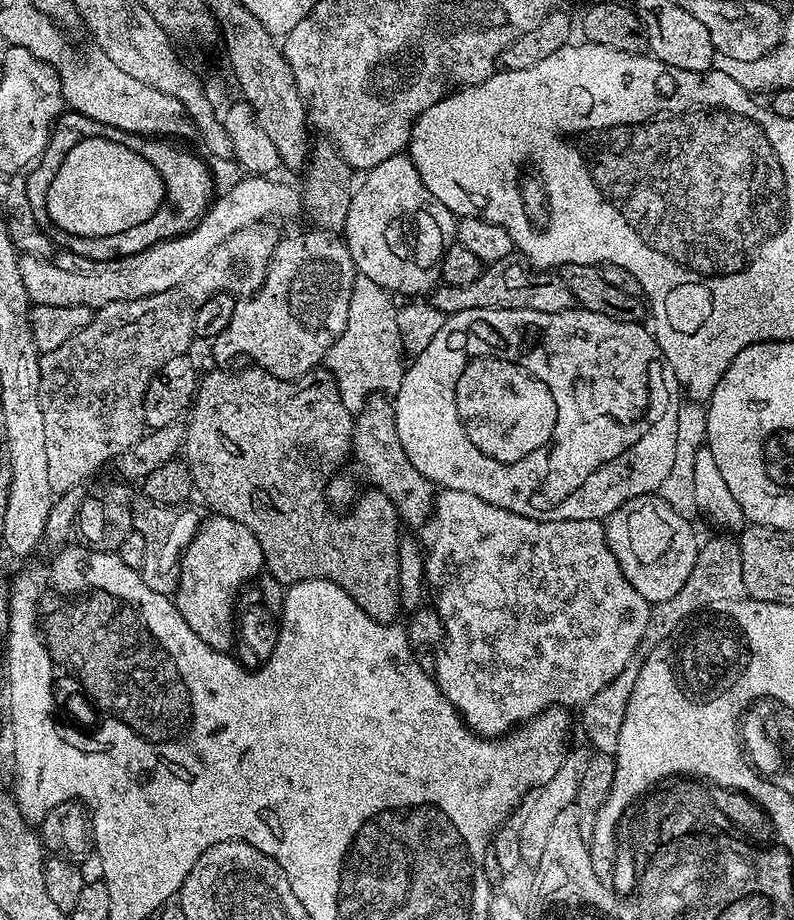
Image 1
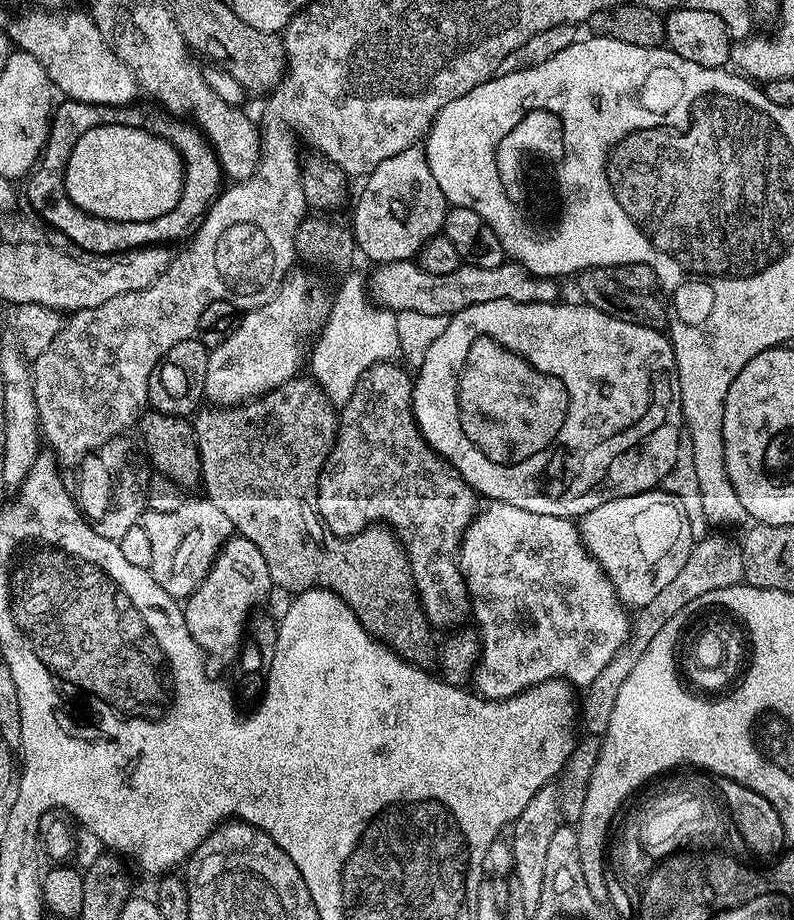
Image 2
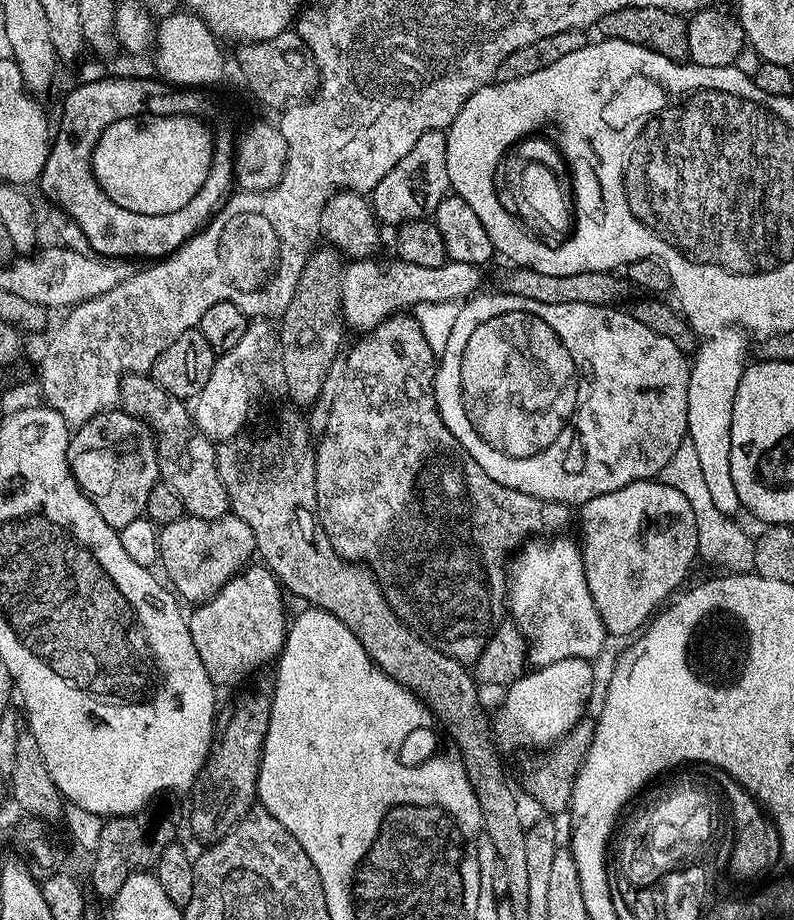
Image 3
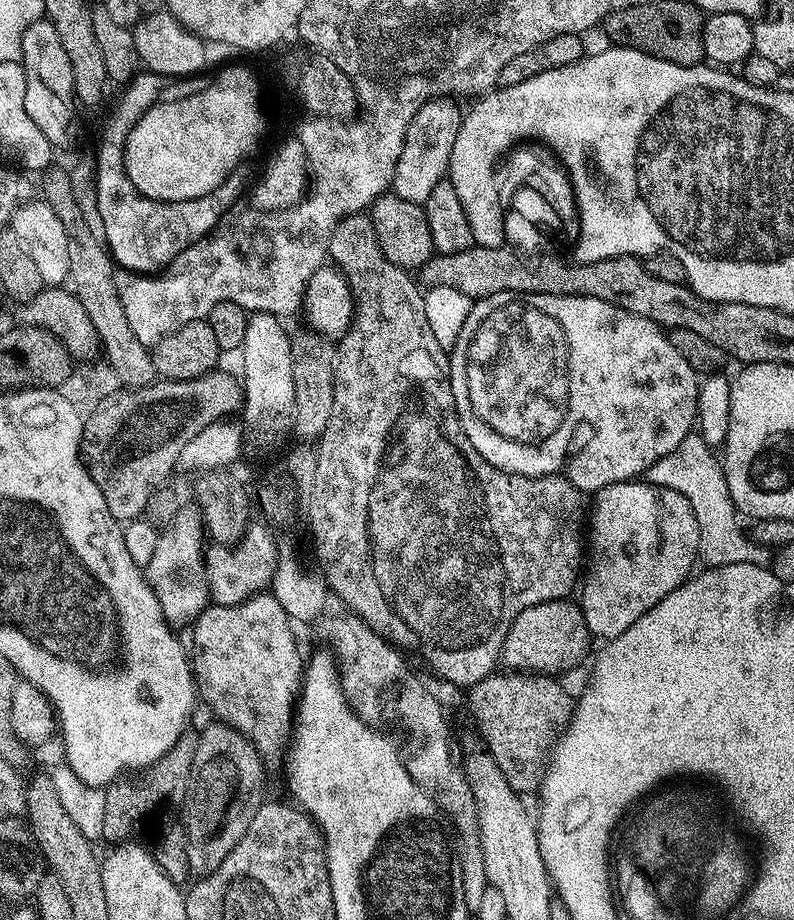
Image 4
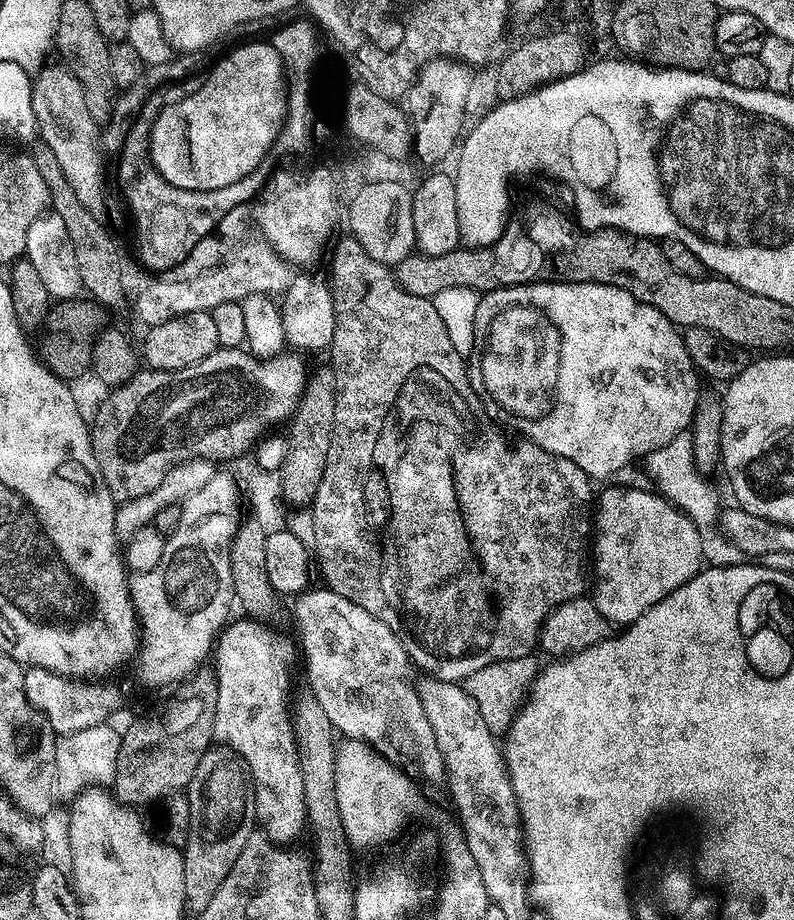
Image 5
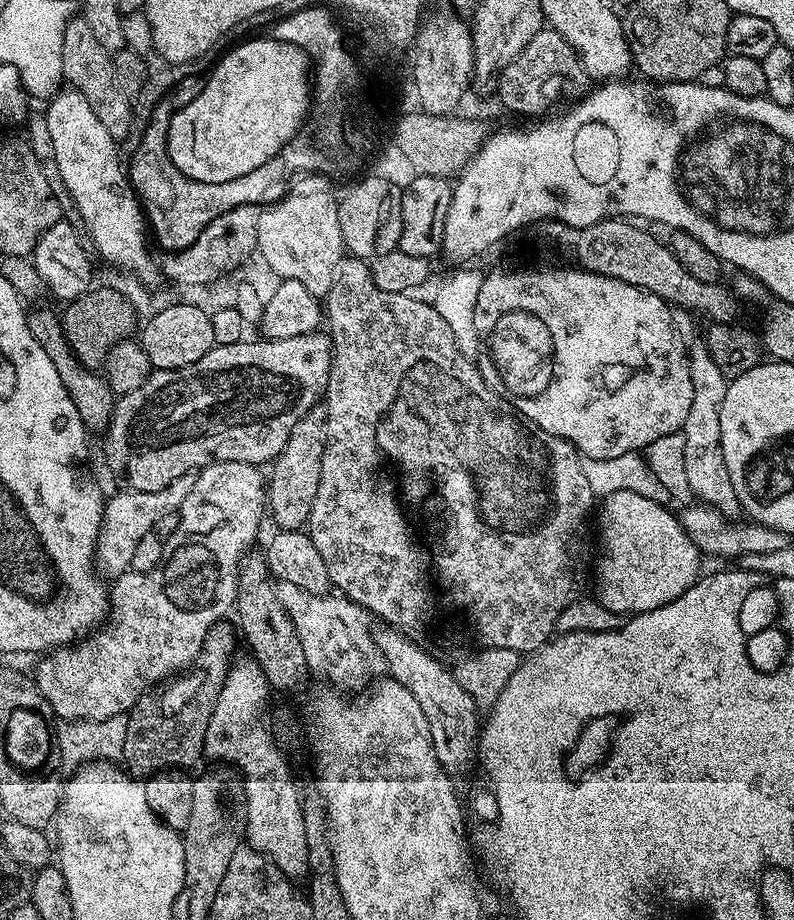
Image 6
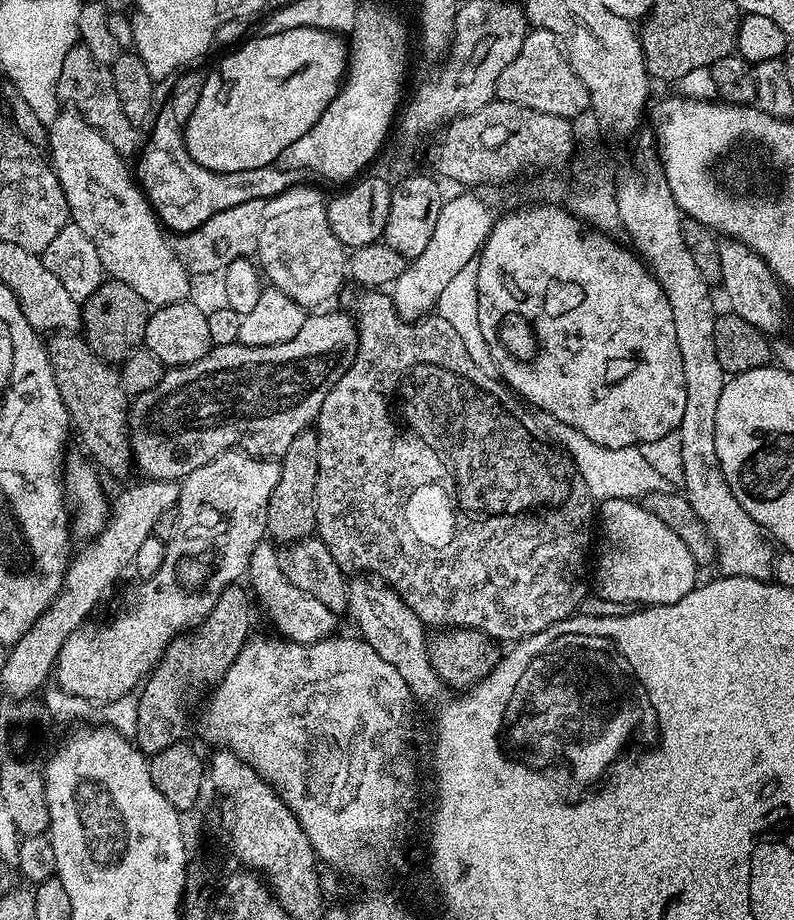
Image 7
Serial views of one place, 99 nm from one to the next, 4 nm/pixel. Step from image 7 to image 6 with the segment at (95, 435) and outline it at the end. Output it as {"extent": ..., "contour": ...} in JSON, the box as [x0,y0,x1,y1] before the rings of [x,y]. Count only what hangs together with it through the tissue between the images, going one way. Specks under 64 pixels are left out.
{"extent":[28,308,114,433],"contour":[[[48,308],[31,309],[28,312],[28,325],[34,334],[34,338],[38,338],[38,342],[46,350],[46,354],[50,354],[50,362],[54,362],[54,370],[58,370],[74,406],[78,406],[78,414],[82,418],[85,429],[89,433],[103,433],[112,417],[112,405],[114,403],[114,393],[107,379],[100,374],[95,376],[90,369],[83,368],[80,365],[83,364],[81,357],[72,351],[68,340],[64,337],[64,325],[57,313],[55,316]]]}

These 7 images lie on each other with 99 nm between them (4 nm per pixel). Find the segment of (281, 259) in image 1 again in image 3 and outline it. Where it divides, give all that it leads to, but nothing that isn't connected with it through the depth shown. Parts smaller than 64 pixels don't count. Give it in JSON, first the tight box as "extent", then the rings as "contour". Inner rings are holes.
{"extent":[194,318,278,442],"contour":[[[256,318],[249,323],[246,334],[238,341],[238,346],[229,352],[217,355],[214,370],[210,370],[210,382],[202,386],[194,400],[196,427],[203,436],[213,442],[223,442],[231,436],[241,435],[244,419],[252,408],[252,399],[260,392],[260,367],[268,360],[268,351],[275,349],[278,336],[267,319]],[[196,404],[196,408],[195,408]]]}

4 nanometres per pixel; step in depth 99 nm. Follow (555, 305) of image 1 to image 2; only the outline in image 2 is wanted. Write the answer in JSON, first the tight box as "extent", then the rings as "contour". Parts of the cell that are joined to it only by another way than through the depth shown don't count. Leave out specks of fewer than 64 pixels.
{"extent":[370,260,560,316],"contour":[[[403,260],[394,264],[382,264],[370,276],[370,295],[372,303],[388,308],[391,312],[413,312],[414,314],[434,314],[435,316],[459,316],[482,302],[498,302],[509,300],[515,304],[550,304],[557,299],[560,288],[551,276],[536,276],[527,272],[523,266],[515,262],[505,262],[498,266],[474,266],[461,263],[454,274],[430,274],[422,270],[419,263]]]}

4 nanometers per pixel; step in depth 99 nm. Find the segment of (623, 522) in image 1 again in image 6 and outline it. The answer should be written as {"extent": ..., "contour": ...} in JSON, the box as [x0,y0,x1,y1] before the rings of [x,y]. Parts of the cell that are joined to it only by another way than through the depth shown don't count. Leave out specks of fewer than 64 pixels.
{"extent":[594,490,702,614],"contour":[[[618,490],[609,496],[603,497],[598,504],[598,512],[600,508],[600,557],[594,560],[594,588],[596,584],[595,595],[598,597],[602,606],[606,606],[606,610],[611,612],[619,612],[621,614],[639,614],[641,612],[649,612],[650,610],[658,610],[658,606],[666,606],[670,602],[674,602],[674,598],[678,598],[682,594],[686,594],[686,590],[690,590],[690,586],[695,584],[701,575],[700,561],[702,561],[701,552],[696,549],[694,542],[690,542],[690,538],[686,534],[686,530],[678,519],[677,513],[667,512],[668,508],[657,501],[651,501],[650,498],[644,498],[640,494],[631,493],[630,490]]]}

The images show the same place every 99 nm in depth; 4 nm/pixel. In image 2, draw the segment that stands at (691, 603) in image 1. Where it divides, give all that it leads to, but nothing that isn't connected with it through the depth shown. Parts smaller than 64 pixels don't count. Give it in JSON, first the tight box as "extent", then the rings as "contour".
{"extent":[578,534,744,737],"contour":[[[709,534],[693,543],[690,558],[686,558],[682,571],[670,581],[670,586],[664,587],[653,600],[646,602],[646,606],[642,606],[631,617],[627,642],[621,646],[618,654],[614,654],[614,658],[610,658],[609,665],[598,674],[598,678],[594,678],[594,682],[590,682],[583,689],[582,707],[578,716],[587,735],[603,737],[610,726],[610,714],[614,714],[614,702],[618,702],[618,690],[622,682],[626,682],[626,674],[634,670],[634,662],[642,658],[646,646],[650,646],[650,641],[658,635],[658,630],[662,630],[662,626],[666,626],[666,622],[670,622],[670,618],[674,618],[674,614],[678,614],[682,606],[694,602],[694,598],[710,594],[710,590],[726,590],[726,586],[734,586],[744,580],[740,544],[728,537],[731,535],[720,535],[724,536]]]}

